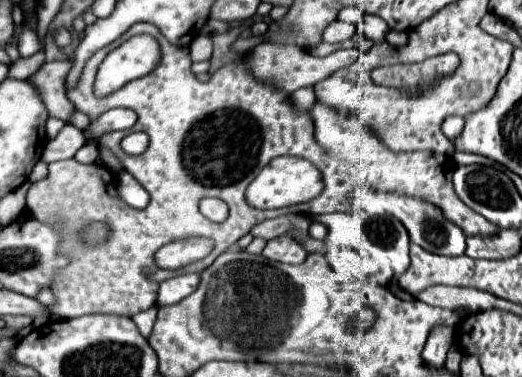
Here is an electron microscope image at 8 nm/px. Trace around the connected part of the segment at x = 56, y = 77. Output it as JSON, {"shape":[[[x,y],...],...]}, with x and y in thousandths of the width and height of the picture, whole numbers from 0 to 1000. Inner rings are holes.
{"shape":[[[88,164],[77,175],[73,191],[65,191],[54,218],[73,239],[80,255],[80,271],[96,308],[125,316],[132,326],[134,308],[144,297],[140,276],[123,249],[123,202],[130,196],[138,164]]]}

